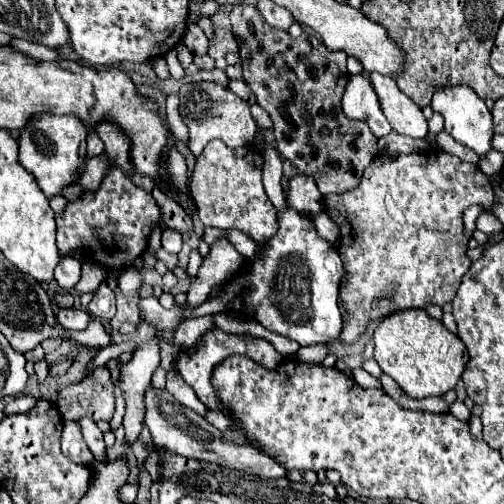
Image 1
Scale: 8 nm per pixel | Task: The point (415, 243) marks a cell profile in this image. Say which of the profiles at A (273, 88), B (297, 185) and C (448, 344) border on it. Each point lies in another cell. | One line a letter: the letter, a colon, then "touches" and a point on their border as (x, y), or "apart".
A: touches (357, 184)
B: touches (323, 203)
C: touches (405, 309)

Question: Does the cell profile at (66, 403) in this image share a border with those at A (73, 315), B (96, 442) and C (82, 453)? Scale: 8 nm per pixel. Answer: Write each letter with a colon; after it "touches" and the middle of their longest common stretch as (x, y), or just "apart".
A: apart
B: touches (87, 417)
C: touches (70, 419)

